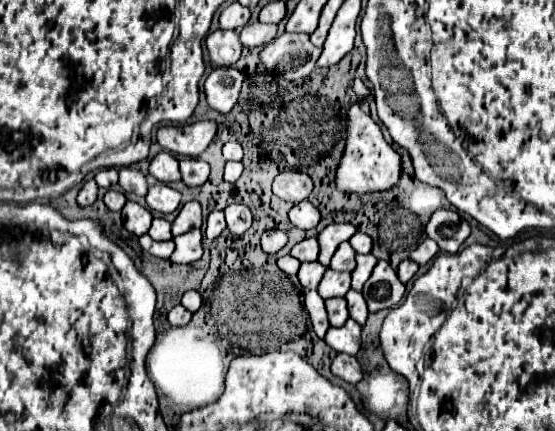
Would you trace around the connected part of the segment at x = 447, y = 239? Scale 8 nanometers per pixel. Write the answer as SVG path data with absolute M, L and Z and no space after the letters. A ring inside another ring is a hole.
M436 210L426 224L428 238L436 240L448 254L456 254L470 236L470 224L456 210Z

